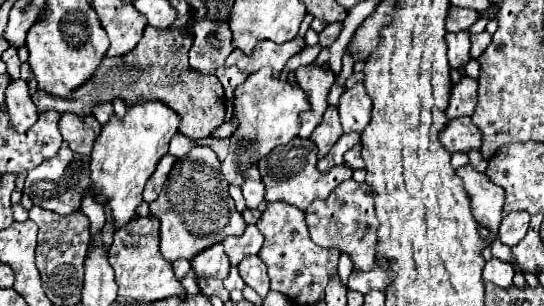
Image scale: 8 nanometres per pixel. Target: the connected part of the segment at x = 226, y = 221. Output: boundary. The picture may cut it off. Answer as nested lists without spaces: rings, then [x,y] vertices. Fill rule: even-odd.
[[[196,146],[172,166],[164,190],[150,204],[150,212],[160,220],[160,252],[166,262],[180,258],[192,260],[208,246],[220,244],[224,236],[240,236],[246,228],[242,214],[236,212],[228,194],[228,182],[220,172],[220,160],[208,146]]]

